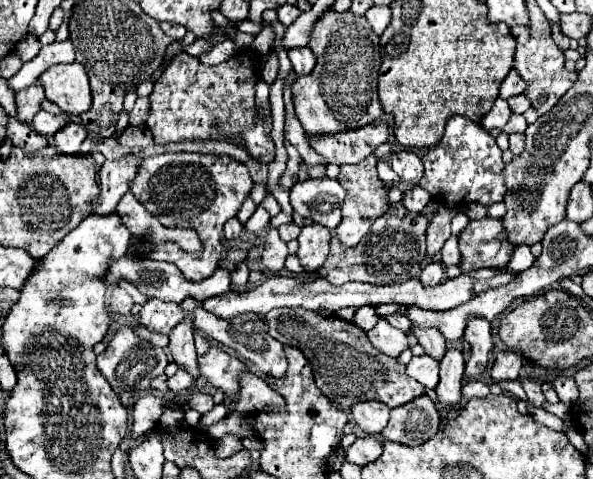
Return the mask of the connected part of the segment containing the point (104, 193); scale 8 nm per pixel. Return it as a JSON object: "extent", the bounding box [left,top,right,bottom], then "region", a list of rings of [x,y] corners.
{"extent":[94,154,142,214],"region":[[[126,154],[120,160],[106,160],[98,172],[100,176],[100,198],[94,202],[94,214],[110,214],[116,210],[118,200],[130,190],[136,178],[142,158],[136,154]]]}

